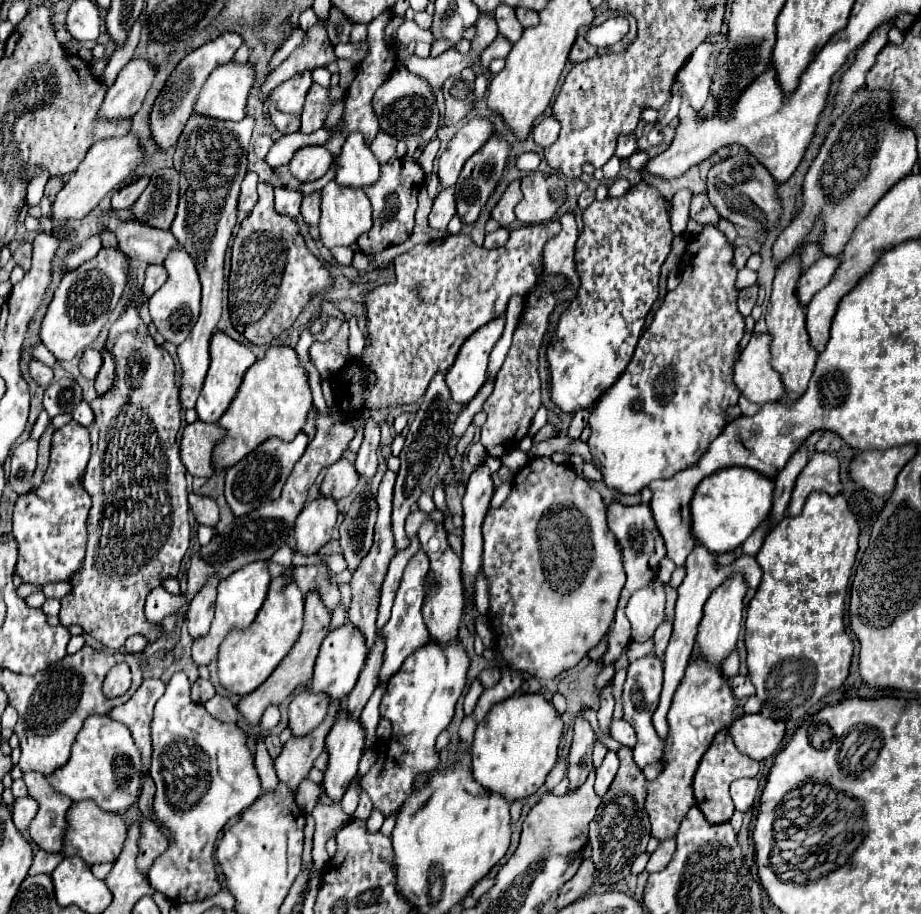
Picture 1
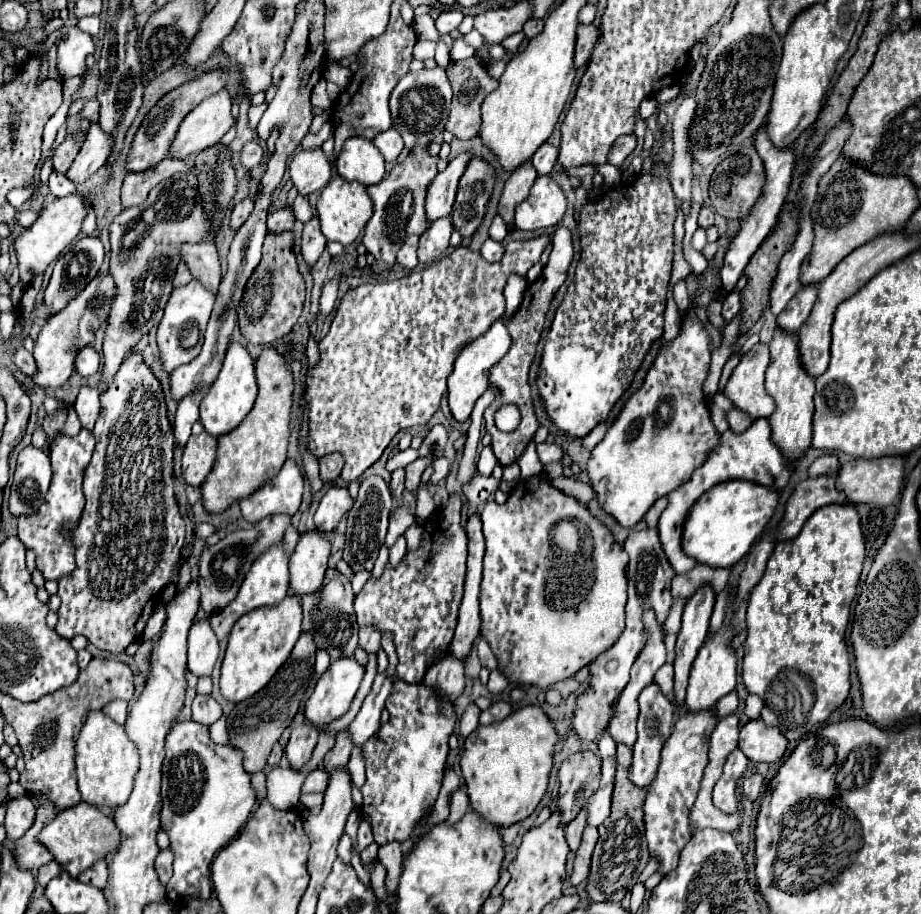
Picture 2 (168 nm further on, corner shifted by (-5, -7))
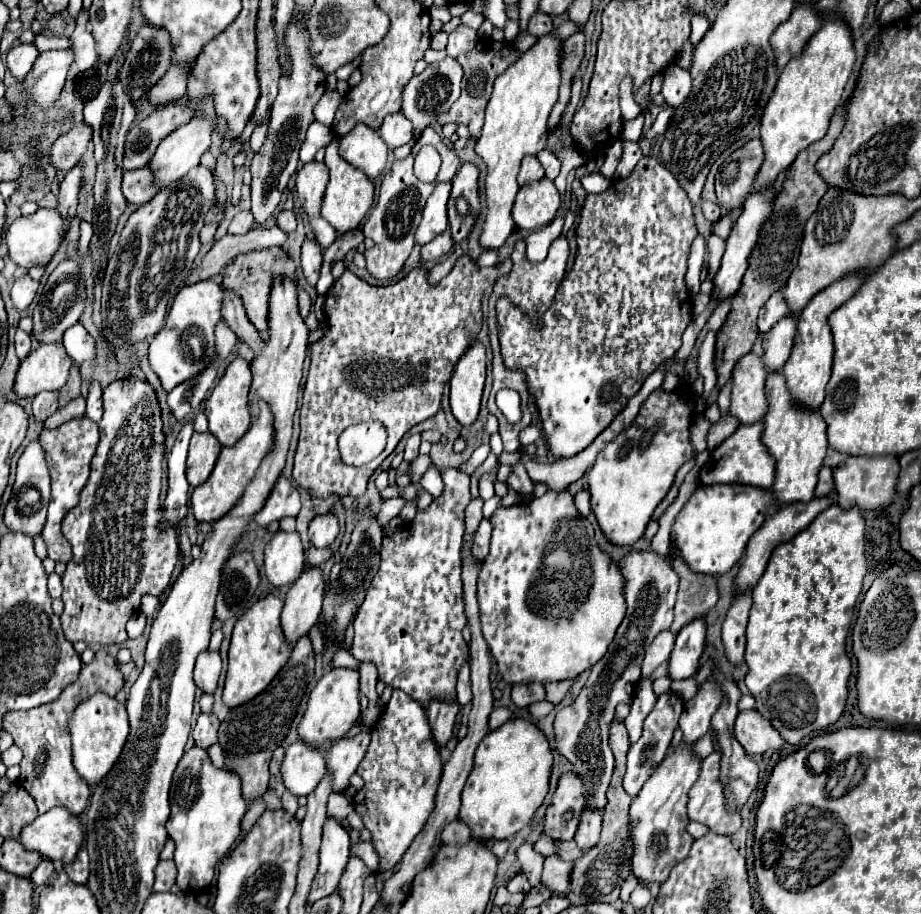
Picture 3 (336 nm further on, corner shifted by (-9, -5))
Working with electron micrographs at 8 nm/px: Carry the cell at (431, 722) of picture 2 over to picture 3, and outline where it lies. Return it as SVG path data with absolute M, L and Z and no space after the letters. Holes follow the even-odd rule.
M394 690L384 714L372 728L372 742L358 766L358 774L366 782L354 796L354 810L372 834L372 844L380 854L380 872L394 868L416 834L424 828L434 810L434 796L440 784L444 762L440 748L428 728L426 710L406 692Z

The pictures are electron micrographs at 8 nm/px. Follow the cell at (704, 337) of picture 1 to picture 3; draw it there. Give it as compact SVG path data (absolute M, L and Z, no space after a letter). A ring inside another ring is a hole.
M680 382L672 392L664 388L652 392L632 426L600 450L588 472L588 488L596 520L610 542L632 546L644 534L652 512L672 488L680 466L694 458L696 452L690 440L692 408L688 404L692 396L694 392L688 382ZM630 432L636 434L630 436Z

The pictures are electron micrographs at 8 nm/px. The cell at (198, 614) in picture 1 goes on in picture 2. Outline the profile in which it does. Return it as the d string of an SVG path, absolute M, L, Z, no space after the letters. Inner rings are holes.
M194 622L188 636L188 670L202 678L210 676L218 658L218 638L212 634L210 622Z

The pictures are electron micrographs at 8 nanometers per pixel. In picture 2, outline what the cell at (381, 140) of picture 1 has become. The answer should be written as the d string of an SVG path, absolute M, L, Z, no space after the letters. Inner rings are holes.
M388 128L386 132L380 132L376 138L374 138L374 144L376 148L382 152L382 156L386 158L386 162L394 162L396 156L402 152L404 148L404 142L402 142L402 136L398 130L394 128Z

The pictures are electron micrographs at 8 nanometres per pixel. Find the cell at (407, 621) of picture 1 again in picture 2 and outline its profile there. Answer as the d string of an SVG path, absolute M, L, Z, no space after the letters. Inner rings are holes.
M378 674L372 686L370 696L364 700L358 716L346 728L354 746L362 746L378 728L380 728L380 712L384 710L384 702L392 690L394 678L386 678L386 674Z

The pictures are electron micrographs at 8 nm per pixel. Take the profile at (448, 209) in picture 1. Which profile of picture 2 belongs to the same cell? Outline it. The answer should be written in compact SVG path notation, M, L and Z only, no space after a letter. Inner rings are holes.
M440 218L428 226L428 230L420 236L420 246L418 246L418 258L422 264L430 264L438 260L446 248L448 240L452 234L452 222L450 218Z

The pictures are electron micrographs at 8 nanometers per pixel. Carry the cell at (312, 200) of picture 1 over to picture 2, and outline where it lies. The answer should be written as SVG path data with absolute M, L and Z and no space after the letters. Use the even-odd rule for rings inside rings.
M314 216L312 220L308 220L304 224L304 232L302 232L302 246L300 246L300 250L302 250L304 262L312 268L318 262L318 258L322 256L324 248L326 248L326 238L324 238L324 234L320 230L318 218Z

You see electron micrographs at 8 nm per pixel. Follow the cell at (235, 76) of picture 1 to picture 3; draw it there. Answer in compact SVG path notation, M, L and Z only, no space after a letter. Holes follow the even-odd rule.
M194 116L180 128L176 128L168 138L164 138L150 162L150 168L154 170L154 176L158 180L160 188L166 188L170 182L180 180L188 170L196 168L200 164L202 154L212 144L212 134L218 132L218 116Z

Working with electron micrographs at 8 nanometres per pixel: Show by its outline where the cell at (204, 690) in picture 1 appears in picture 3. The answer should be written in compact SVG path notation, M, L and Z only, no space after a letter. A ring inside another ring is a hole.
M202 712L198 716L196 726L194 726L194 732L192 732L196 744L202 746L202 748L212 746L218 740L218 724L220 722L218 722L218 718L216 718L214 712L208 712L208 714Z

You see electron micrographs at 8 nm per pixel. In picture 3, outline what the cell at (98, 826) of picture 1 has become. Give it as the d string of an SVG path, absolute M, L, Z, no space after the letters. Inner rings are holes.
M58 806L28 824L20 834L20 842L28 850L60 860L62 864L72 864L84 846L84 830L78 816Z

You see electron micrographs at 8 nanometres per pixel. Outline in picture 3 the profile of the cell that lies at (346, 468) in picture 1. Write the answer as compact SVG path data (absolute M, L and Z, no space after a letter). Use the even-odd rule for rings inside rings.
M334 512L316 516L308 526L310 544L316 548L328 548L338 536L338 516Z

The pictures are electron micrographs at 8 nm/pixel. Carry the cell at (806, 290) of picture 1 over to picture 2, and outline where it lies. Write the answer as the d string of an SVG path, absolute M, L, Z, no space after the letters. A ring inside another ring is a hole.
M804 286L784 308L782 314L776 316L776 326L784 332L798 332L802 322L808 318L814 300L816 300L818 286Z

